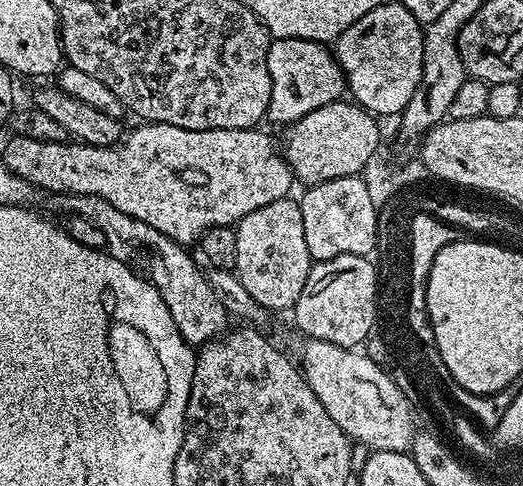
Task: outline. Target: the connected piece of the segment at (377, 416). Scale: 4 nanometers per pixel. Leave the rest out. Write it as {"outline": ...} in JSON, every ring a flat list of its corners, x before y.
{"outline":[[308,338,299,365,310,389,347,436,373,451,406,452,415,434,413,409,404,391,364,352]]}

